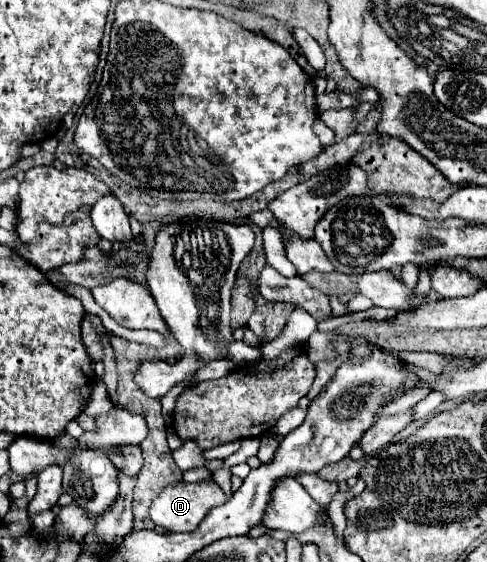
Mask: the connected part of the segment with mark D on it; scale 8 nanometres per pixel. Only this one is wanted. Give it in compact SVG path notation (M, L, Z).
M177 482L175 486L165 488L151 504L151 520L157 526L163 526L167 532L193 532L199 522L215 508L223 506L229 496L219 488L217 482L197 482L197 486L189 482Z

